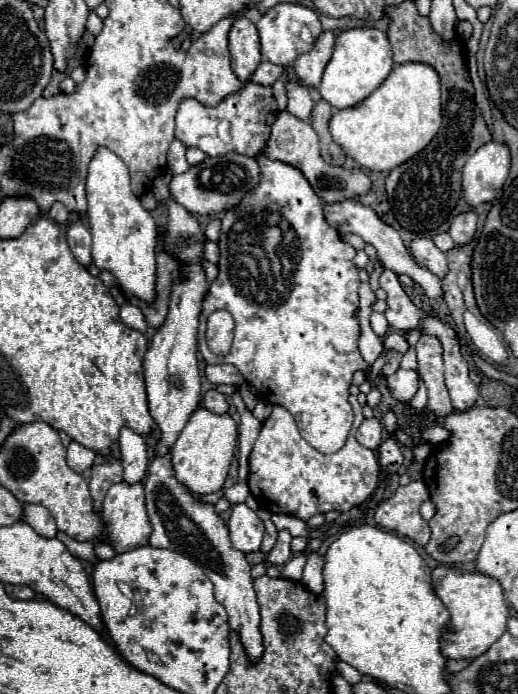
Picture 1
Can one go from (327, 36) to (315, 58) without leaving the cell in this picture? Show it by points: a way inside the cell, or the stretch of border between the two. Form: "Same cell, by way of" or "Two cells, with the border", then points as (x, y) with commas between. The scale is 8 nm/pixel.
Same cell, by way of (321, 55)

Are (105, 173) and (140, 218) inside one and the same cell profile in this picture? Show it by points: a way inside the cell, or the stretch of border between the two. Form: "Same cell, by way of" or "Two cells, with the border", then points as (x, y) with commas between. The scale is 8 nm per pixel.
Same cell, by way of (110, 182), (118, 197)

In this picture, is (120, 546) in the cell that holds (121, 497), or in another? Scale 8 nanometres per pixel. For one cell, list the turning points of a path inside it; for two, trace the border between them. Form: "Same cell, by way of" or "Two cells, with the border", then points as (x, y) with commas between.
Same cell, by way of (129, 500), (137, 523)

